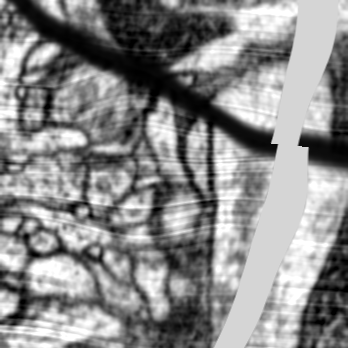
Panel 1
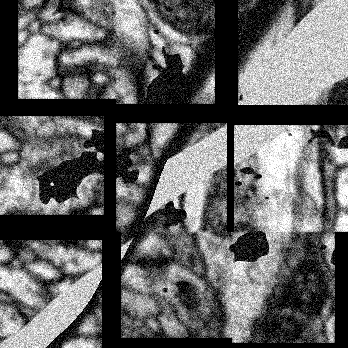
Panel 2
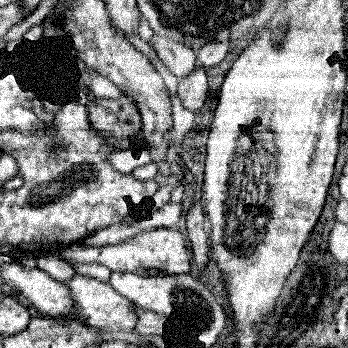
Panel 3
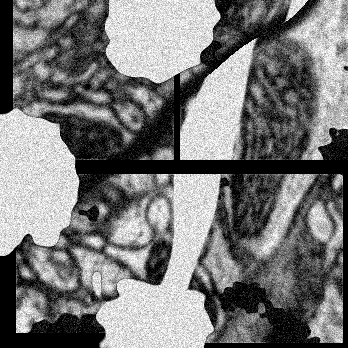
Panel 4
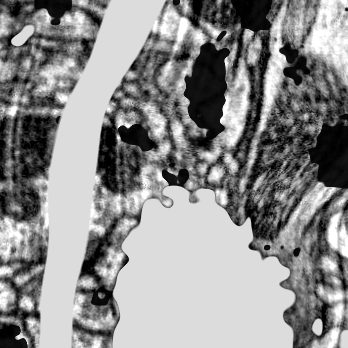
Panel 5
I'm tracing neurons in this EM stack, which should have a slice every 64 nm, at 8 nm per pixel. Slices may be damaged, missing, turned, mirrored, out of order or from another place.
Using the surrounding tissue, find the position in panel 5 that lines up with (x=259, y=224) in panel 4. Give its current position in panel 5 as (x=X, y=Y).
(x=271, y=237)

